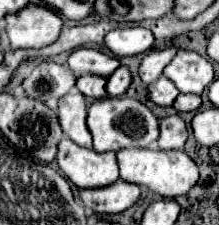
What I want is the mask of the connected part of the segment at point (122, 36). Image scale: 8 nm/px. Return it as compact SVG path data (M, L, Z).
M127 27L127 29L115 29L107 33L105 47L115 57L131 57L145 53L153 45L153 33L143 27Z

